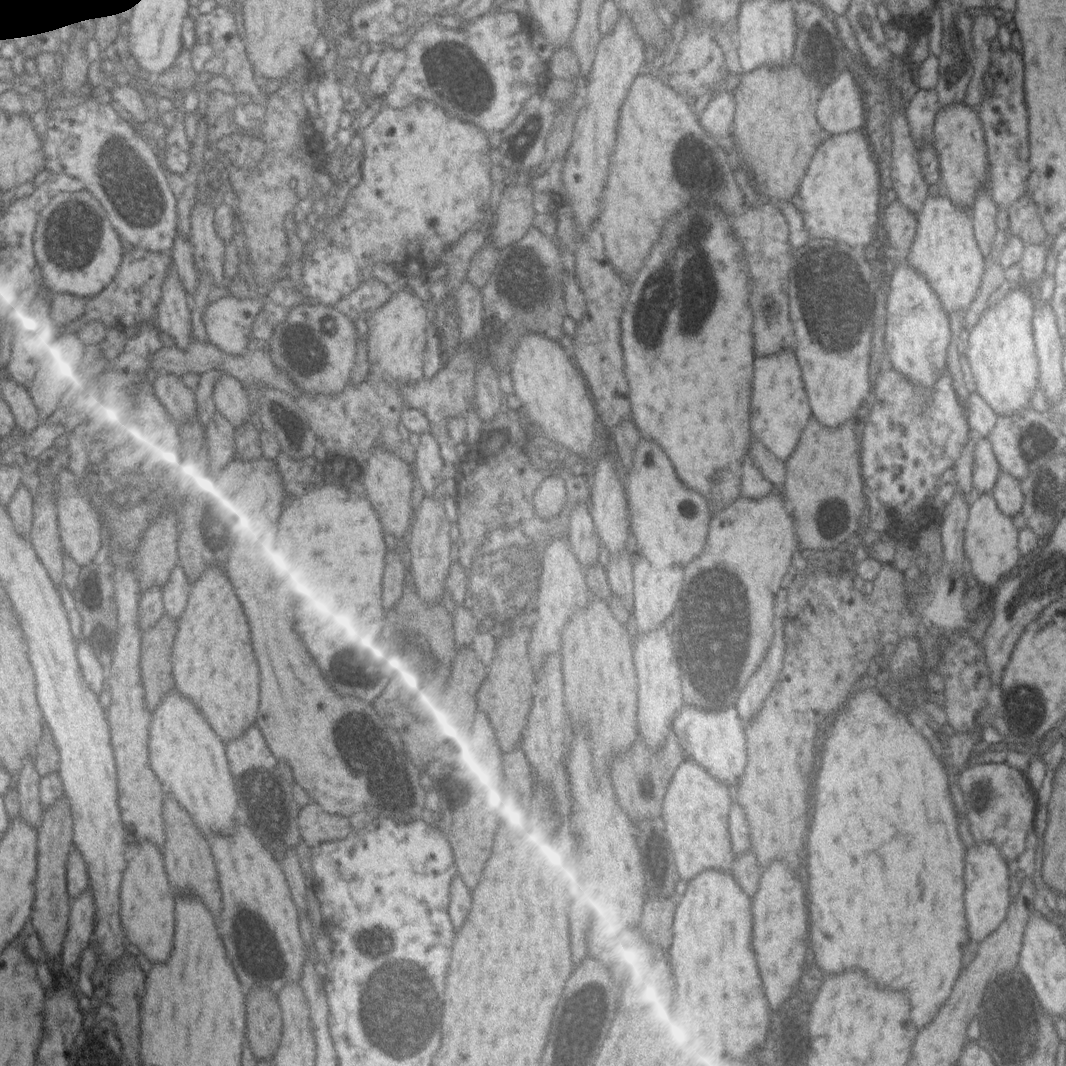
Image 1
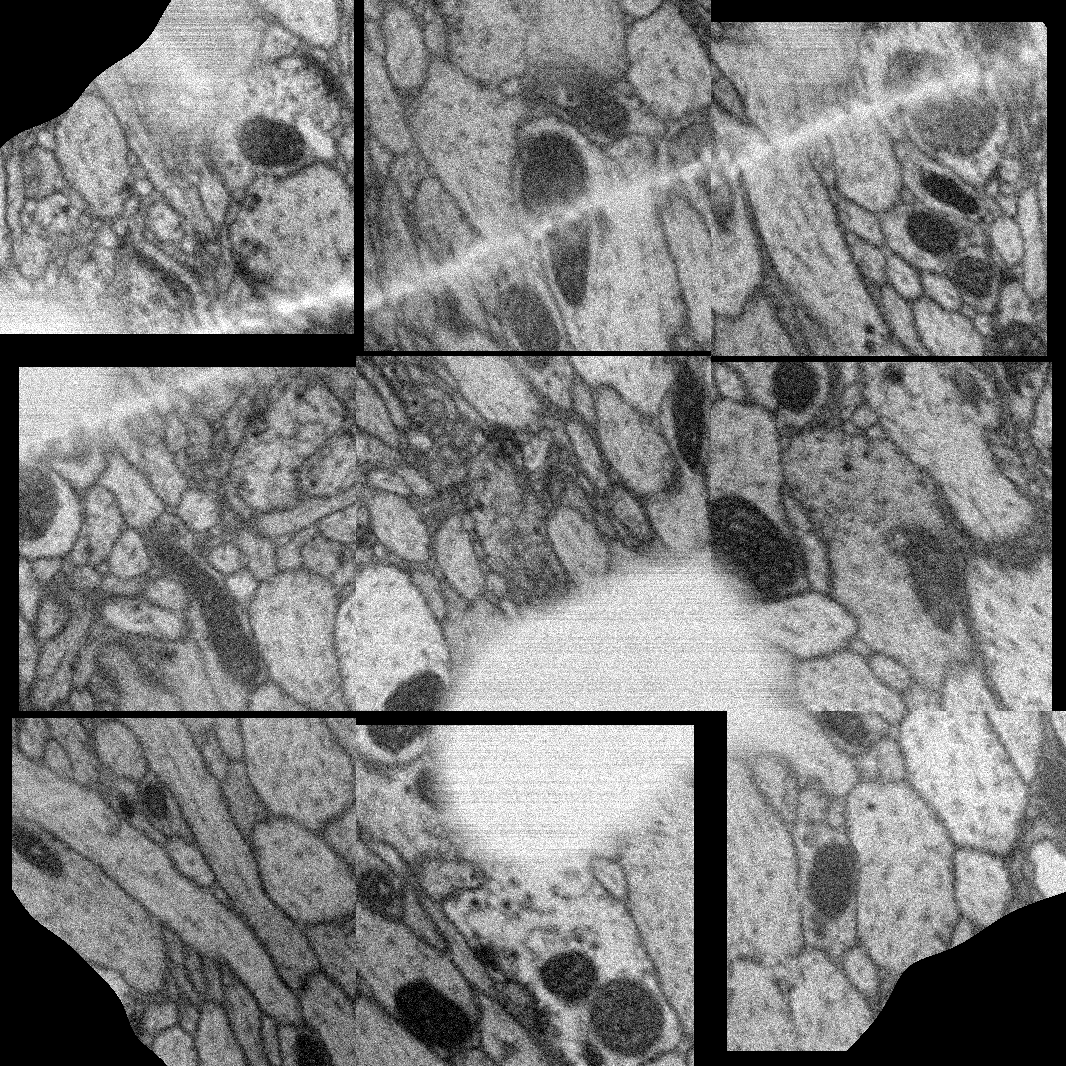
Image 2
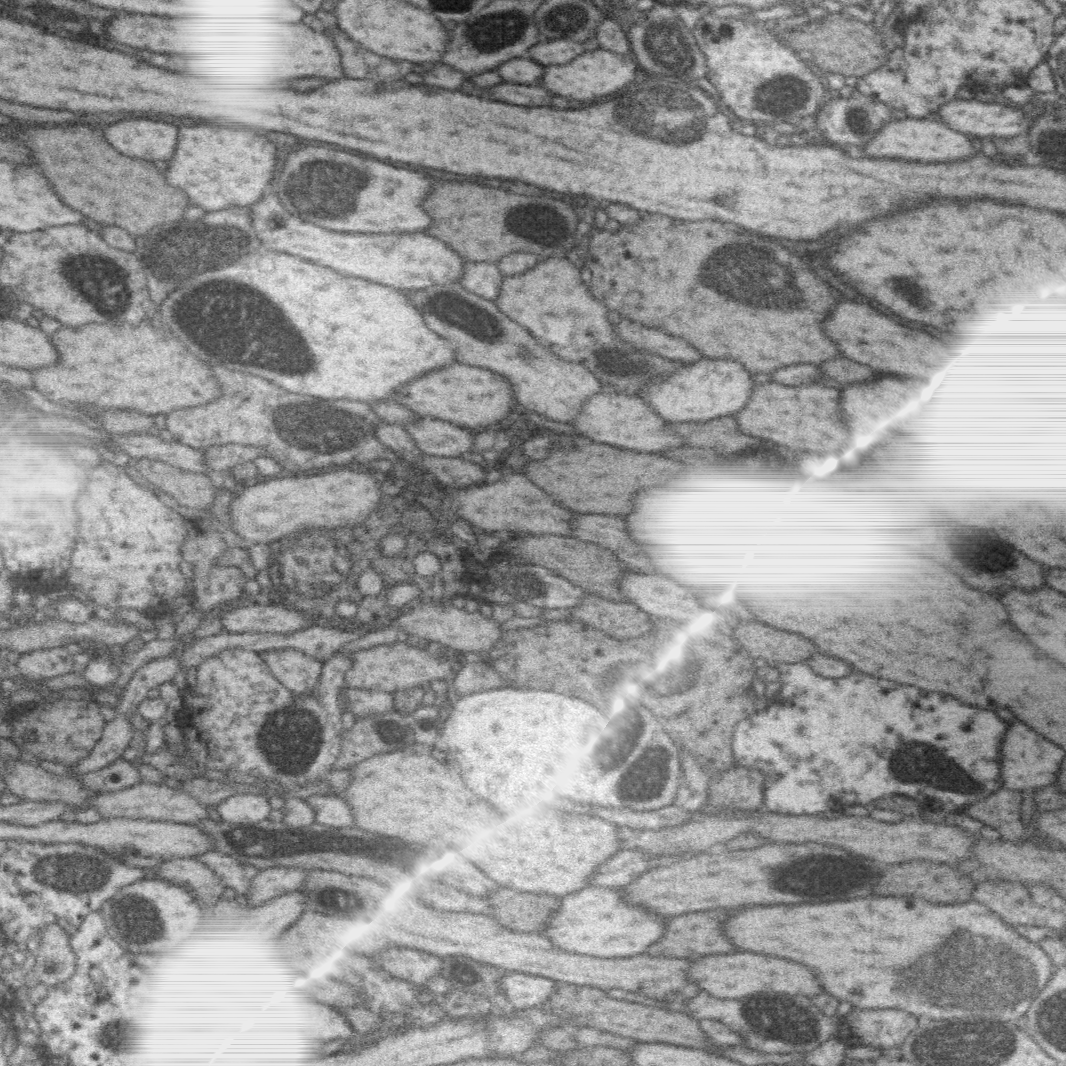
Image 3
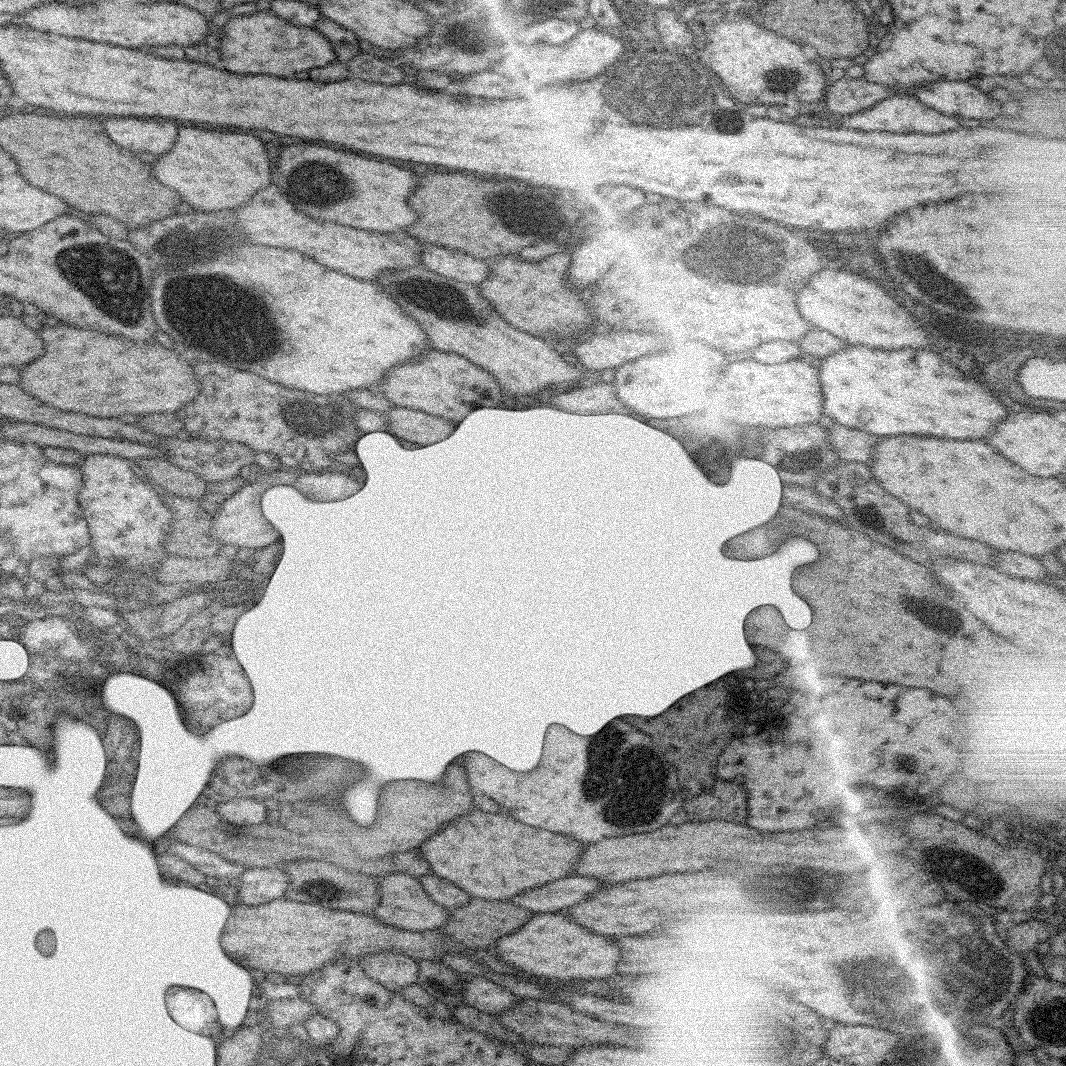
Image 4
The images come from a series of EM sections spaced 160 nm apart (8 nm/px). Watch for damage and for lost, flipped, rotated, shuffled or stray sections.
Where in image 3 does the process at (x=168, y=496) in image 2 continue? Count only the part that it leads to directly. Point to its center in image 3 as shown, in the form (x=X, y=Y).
(x=145, y=801)

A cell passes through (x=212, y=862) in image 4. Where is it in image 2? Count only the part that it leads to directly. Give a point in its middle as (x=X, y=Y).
(x=128, y=559)

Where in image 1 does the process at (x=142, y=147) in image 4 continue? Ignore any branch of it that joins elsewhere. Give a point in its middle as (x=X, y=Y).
(x=839, y=109)

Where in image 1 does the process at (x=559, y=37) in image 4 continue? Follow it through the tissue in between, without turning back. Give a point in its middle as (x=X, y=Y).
(x=1007, y=496)

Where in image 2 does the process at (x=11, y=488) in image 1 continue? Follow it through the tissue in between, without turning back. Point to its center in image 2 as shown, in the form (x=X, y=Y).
(x=35, y=733)

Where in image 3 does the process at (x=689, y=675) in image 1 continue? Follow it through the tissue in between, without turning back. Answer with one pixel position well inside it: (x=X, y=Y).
(x=553, y=302)

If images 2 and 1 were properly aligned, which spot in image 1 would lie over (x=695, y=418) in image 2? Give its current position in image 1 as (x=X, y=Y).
(x=726, y=477)

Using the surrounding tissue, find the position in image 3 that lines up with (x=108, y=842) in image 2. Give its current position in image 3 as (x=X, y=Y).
(x=478, y=1039)

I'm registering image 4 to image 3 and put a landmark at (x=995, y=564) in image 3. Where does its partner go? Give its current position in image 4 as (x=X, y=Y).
(x=982, y=564)

